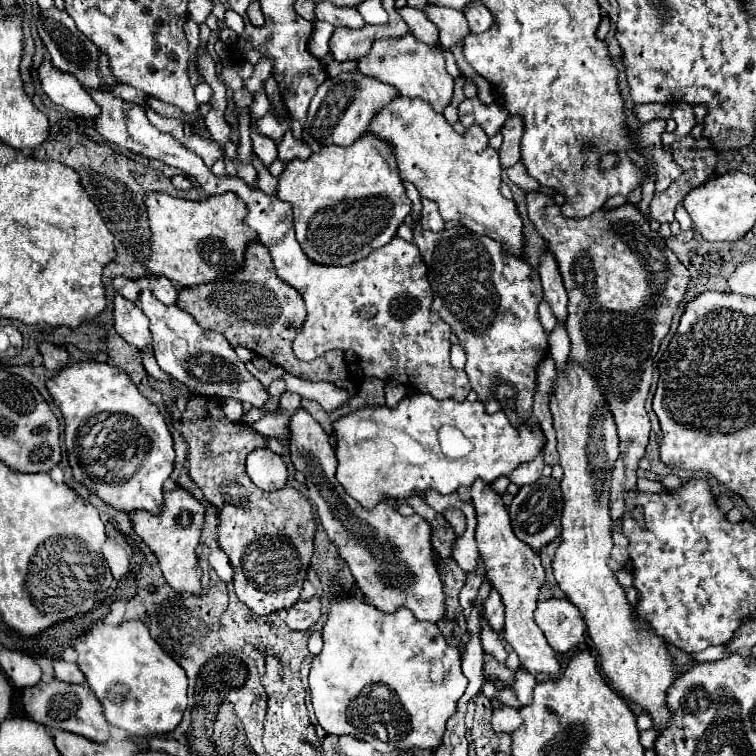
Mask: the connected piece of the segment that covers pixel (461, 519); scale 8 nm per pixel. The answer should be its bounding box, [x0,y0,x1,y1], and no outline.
[443,509,465,535]

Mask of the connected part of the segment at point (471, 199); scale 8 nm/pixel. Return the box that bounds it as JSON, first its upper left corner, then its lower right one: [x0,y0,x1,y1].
[369,97,525,259]

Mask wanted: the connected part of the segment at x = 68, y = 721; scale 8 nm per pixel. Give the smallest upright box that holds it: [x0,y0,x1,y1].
[21,679,109,743]

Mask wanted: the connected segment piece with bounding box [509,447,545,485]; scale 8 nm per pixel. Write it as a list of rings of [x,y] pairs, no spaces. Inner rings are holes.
[[[541,447],[539,455],[537,455],[533,461],[529,461],[529,463],[525,463],[525,465],[519,465],[519,467],[509,475],[511,483],[515,483],[515,485],[535,483],[535,481],[541,477],[541,471],[543,471],[543,455],[545,455],[545,449]]]

